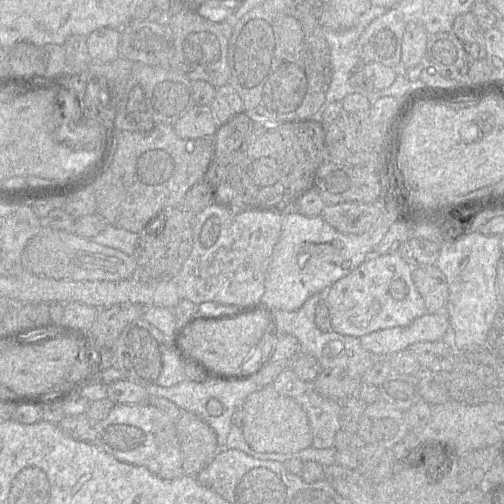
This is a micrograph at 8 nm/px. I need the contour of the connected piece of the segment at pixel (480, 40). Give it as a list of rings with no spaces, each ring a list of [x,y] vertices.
[[[469,11],[456,17],[452,31],[472,59],[485,59],[486,47],[482,29],[476,17]]]

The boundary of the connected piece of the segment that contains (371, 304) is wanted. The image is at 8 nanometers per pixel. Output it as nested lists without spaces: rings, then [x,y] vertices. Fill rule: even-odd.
[[[398,253],[371,255],[355,270],[334,283],[324,294],[324,300],[329,310],[332,330],[358,338],[378,330],[407,326],[426,314],[424,300],[412,279],[412,268]]]

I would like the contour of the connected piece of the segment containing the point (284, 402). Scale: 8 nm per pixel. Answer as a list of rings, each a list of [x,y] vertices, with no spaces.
[[[266,385],[251,393],[243,404],[244,423],[241,427],[251,449],[262,453],[291,453],[312,446],[312,429],[305,410],[293,398]]]

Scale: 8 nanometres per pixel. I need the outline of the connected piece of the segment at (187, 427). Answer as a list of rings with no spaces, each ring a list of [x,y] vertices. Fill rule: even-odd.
[[[182,411],[174,421],[181,444],[184,475],[196,476],[218,453],[217,434],[202,418],[190,411]]]

